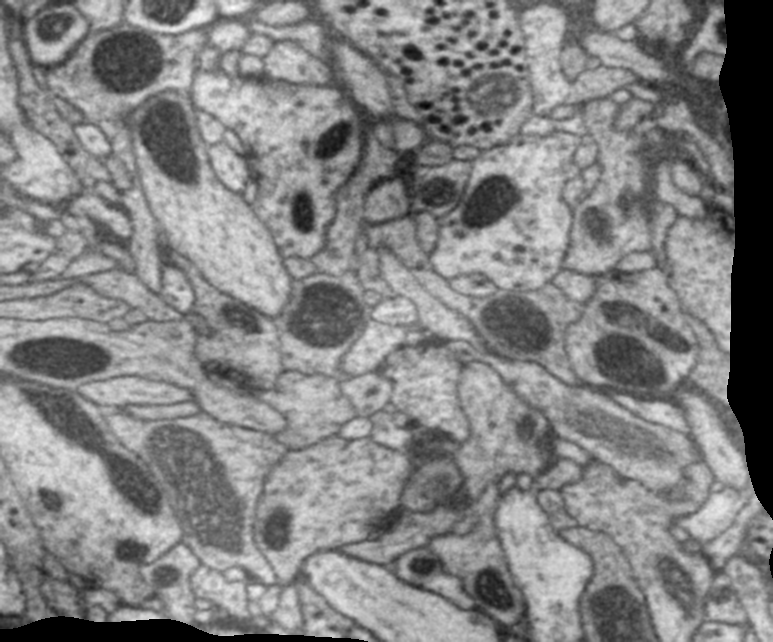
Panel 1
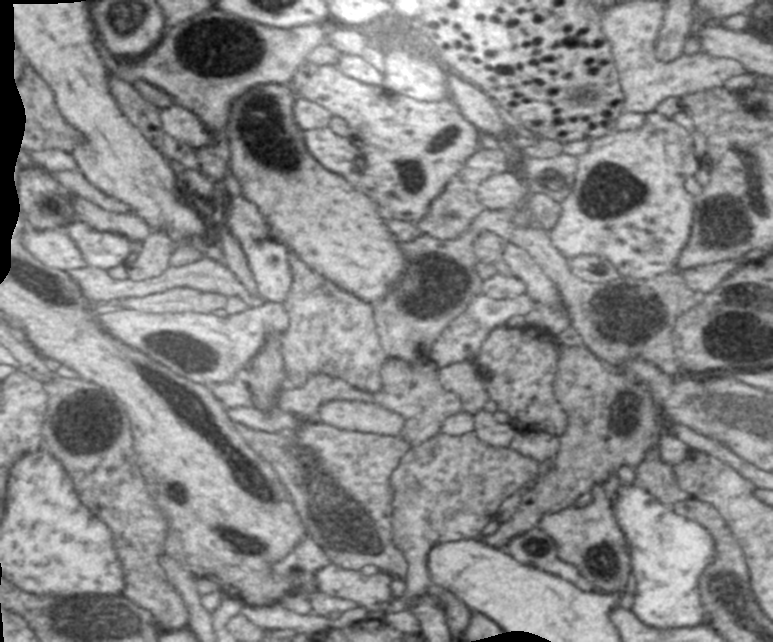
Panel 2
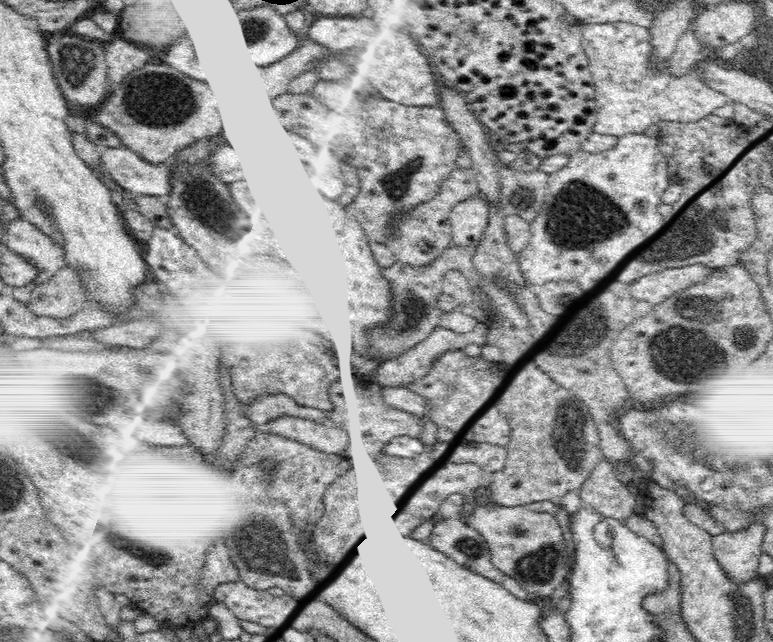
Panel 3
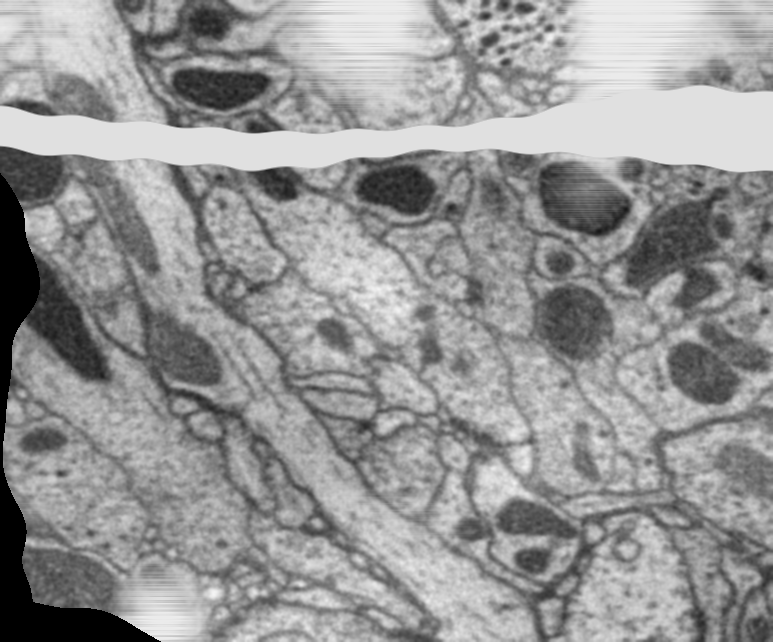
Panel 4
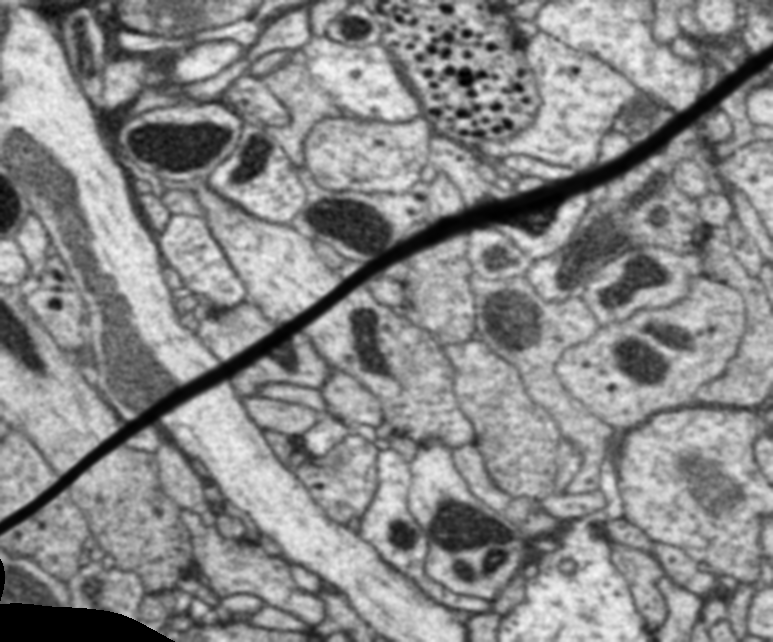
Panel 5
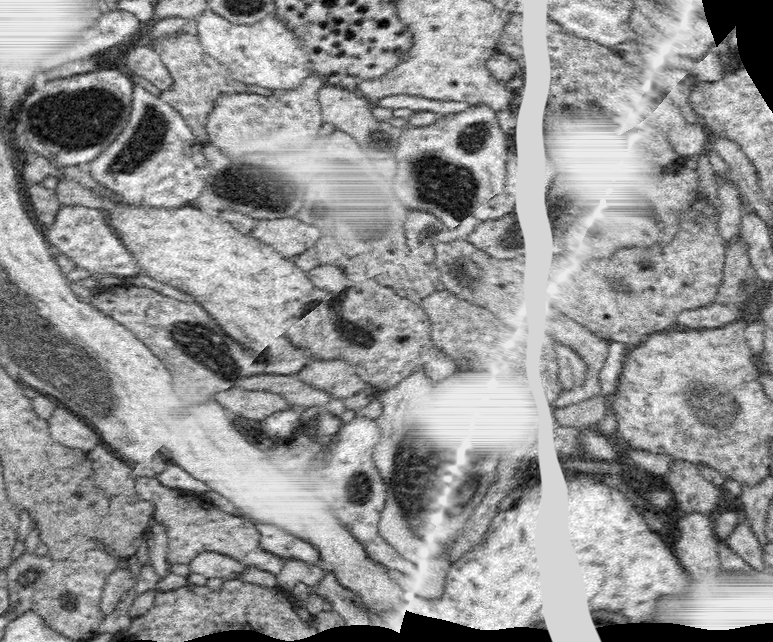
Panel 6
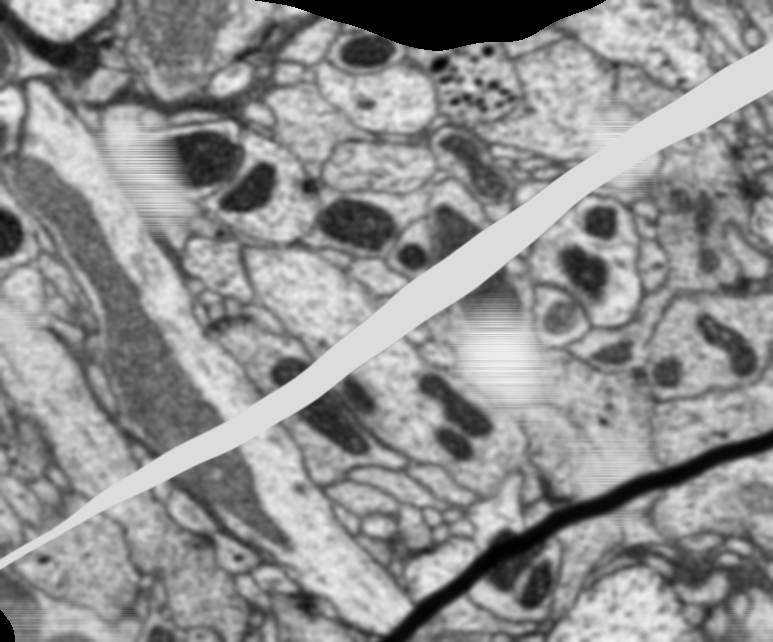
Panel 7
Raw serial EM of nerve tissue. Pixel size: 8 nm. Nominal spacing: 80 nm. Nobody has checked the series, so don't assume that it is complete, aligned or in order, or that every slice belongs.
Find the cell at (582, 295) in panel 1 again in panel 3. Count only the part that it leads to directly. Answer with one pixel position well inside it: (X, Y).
(656, 289)

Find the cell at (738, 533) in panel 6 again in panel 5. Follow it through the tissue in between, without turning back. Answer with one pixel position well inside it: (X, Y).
(721, 635)

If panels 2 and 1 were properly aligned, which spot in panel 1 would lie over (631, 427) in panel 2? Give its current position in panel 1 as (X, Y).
(525, 438)

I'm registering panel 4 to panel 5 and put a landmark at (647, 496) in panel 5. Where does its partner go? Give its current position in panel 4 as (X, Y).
(697, 488)

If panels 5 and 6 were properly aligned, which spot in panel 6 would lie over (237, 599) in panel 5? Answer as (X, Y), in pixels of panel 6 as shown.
(209, 562)

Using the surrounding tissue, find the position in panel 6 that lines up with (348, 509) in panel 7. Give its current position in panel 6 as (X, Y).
(237, 411)

